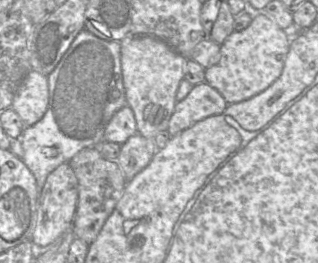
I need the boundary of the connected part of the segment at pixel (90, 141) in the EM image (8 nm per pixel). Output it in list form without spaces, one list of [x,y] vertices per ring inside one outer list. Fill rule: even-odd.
[[[86,28],[82,29],[48,75],[48,85],[49,103],[44,116],[35,124],[25,126],[21,135],[23,162],[37,182],[36,221],[39,197],[49,173],[59,165],[69,163],[79,151],[103,142],[106,125],[119,109],[127,105],[120,42],[103,40]],[[46,147],[54,147],[56,155],[46,156]]]

